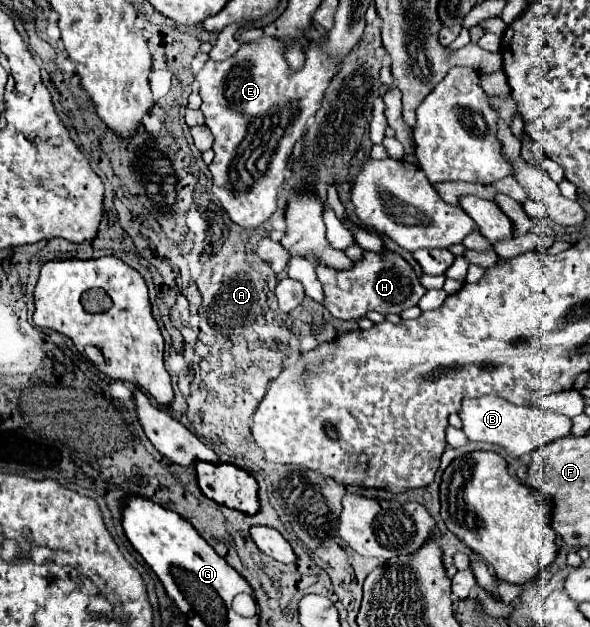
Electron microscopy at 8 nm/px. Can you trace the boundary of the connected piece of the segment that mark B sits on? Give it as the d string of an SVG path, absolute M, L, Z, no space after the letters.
M495 394L463 400L463 408L461 408L459 416L463 420L463 432L467 434L469 440L497 444L515 458L519 458L523 454L531 454L533 450L541 448L543 444L549 444L571 432L569 416L563 416L563 414L557 414L553 410L545 410L539 406L515 406Z

